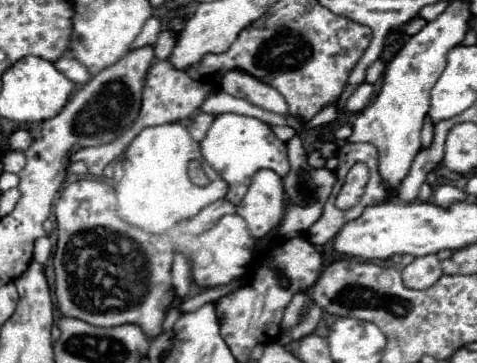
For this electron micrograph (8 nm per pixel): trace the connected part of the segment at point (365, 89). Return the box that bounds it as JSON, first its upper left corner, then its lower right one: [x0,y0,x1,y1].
[345,83,373,113]

